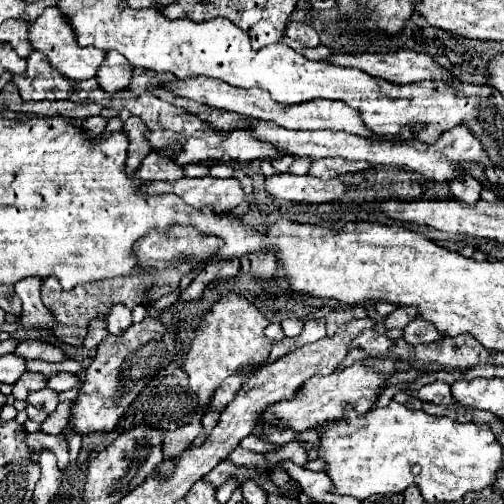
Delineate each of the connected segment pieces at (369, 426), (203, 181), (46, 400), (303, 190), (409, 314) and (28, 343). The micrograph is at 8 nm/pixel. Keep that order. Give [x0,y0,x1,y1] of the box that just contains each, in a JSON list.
[[317,400,503,502],[143,178,245,210],[27,388,59,412],[265,172,347,202],[385,306,419,328],[15,340,69,362]]

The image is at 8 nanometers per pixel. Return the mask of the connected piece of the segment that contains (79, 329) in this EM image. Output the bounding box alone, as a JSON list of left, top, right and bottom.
[41,226,223,346]

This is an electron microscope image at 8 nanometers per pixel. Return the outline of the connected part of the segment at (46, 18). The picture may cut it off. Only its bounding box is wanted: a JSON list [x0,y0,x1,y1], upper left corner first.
[29,8,103,82]

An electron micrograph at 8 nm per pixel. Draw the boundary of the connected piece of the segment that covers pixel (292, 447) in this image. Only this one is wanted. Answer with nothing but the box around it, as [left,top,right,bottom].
[265,440,308,467]

